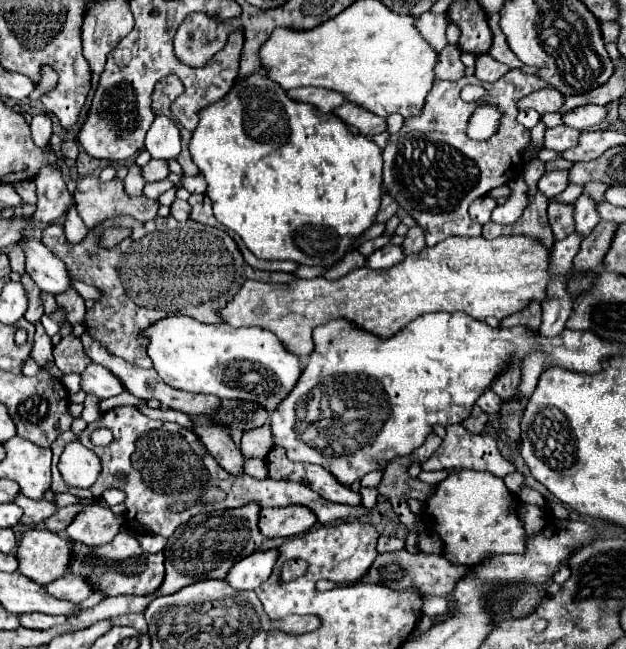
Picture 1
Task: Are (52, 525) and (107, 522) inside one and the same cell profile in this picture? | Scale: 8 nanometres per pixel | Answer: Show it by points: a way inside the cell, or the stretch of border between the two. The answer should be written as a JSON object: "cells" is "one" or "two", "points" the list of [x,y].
{"cells":"two","points":[[64,534],[65,529],[69,527],[72,520],[84,510],[84,505]]}

